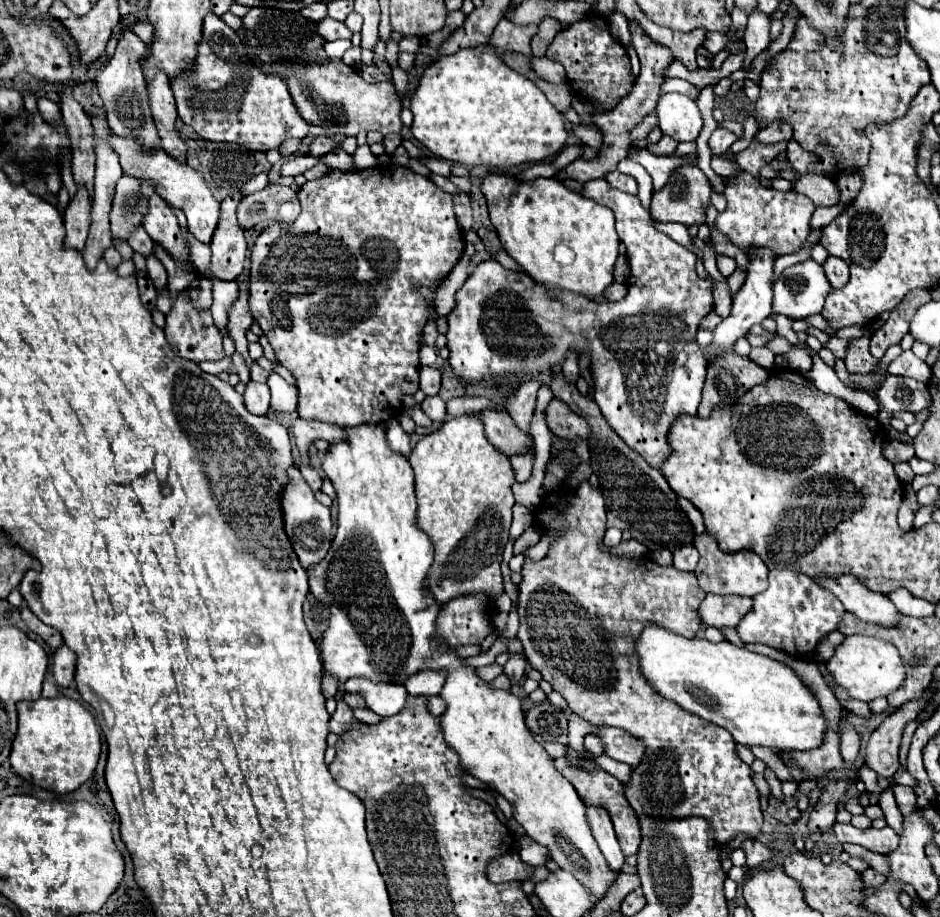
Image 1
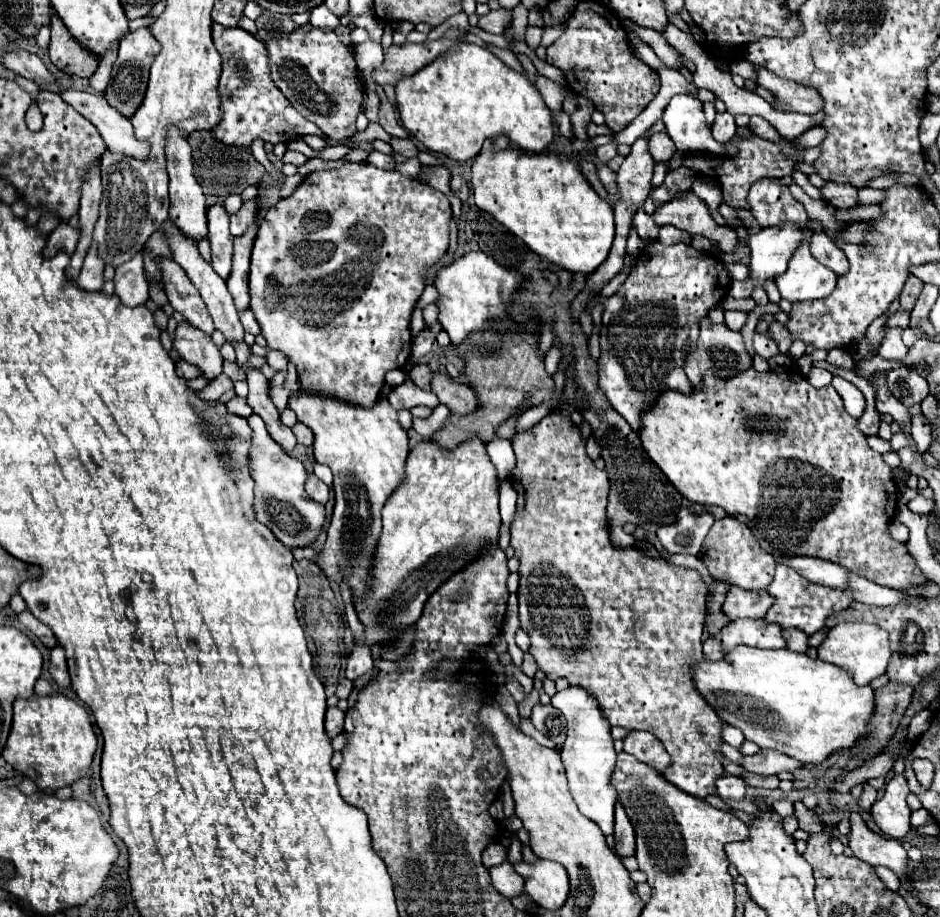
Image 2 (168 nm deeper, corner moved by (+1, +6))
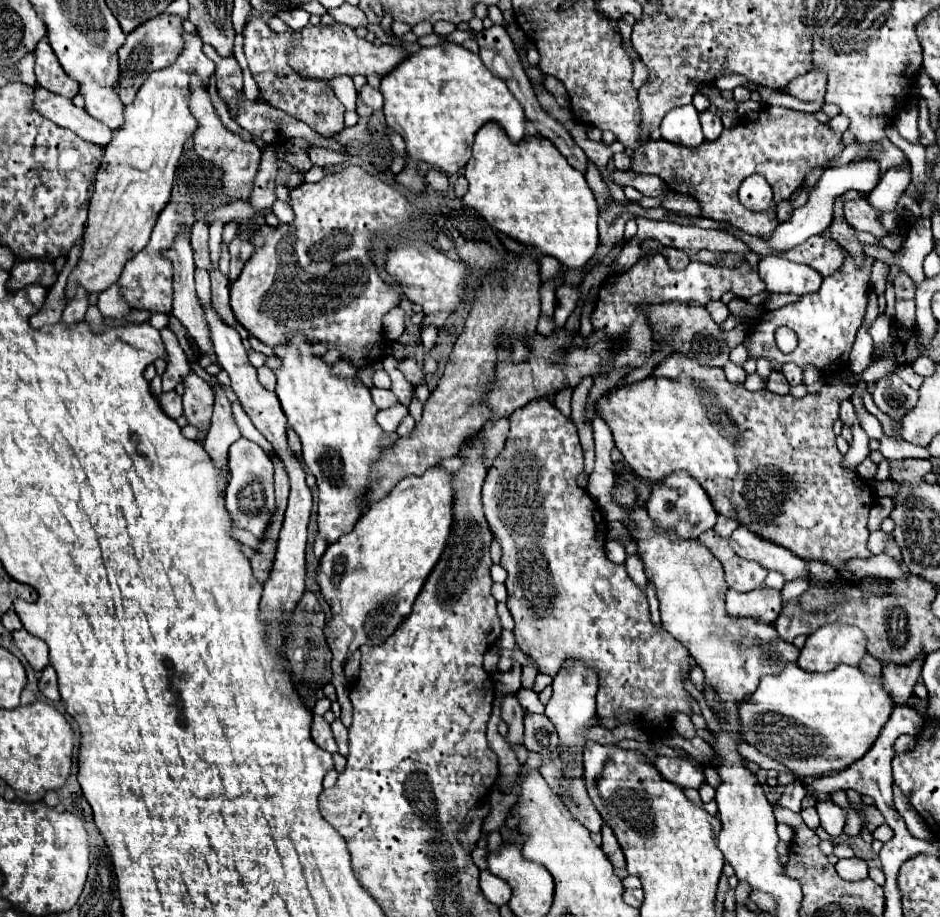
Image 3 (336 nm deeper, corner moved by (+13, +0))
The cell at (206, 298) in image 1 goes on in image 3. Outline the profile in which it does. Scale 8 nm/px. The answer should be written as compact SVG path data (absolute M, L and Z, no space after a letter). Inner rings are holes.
M213 379L215 383L211 385L213 395L215 395L215 405L213 405L213 417L211 417L211 429L205 437L205 449L211 455L211 459L215 459L217 465L227 461L227 449L231 447L231 443L235 443L241 433L233 421L231 415L231 403L223 393L223 387L217 383L217 379Z

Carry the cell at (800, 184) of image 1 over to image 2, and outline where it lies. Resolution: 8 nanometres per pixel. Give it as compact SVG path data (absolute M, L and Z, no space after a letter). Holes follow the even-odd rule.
M831 181L821 189L823 199L835 209L855 209L859 205L857 189L853 185L831 185Z

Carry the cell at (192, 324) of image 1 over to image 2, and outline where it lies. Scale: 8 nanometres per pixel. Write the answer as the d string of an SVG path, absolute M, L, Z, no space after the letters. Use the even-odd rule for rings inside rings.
M187 323L177 325L173 347L179 351L179 355L185 361L189 361L201 371L199 377L213 381L221 375L223 357L219 353L219 347L193 325L187 325Z

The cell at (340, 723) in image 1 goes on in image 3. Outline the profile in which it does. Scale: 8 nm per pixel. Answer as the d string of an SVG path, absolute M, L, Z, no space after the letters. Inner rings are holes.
M313 715L311 737L313 737L313 741L315 741L321 749L325 749L325 751L329 751L329 753L335 753L335 751L337 751L337 743L335 743L335 739L333 739L333 733L331 733L329 723L327 723L323 717L319 717L319 715Z

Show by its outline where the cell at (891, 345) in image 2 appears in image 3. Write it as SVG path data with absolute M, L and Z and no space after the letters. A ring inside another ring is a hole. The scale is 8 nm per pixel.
M879 315L873 321L873 325L869 327L869 333L873 337L873 349L877 351L889 339L889 335L891 335L891 321L885 315Z

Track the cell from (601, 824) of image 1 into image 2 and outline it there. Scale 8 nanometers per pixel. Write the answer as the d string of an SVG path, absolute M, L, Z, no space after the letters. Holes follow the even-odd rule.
M567 687L553 695L551 703L557 707L567 719L567 739L561 751L563 765L567 769L569 789L579 807L579 811L595 821L605 835L613 833L613 807L617 803L615 787L611 785L611 773L615 765L615 749L611 737L611 725L603 715L601 707L595 703L597 699L587 693L583 687Z

